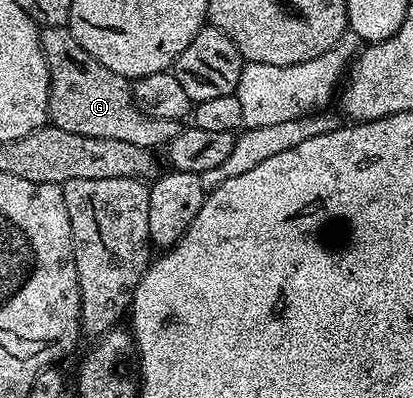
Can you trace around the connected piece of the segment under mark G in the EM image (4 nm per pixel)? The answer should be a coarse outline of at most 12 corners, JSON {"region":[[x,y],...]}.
{"region":[[68,26],[40,31],[49,122],[123,140],[127,86]]}

